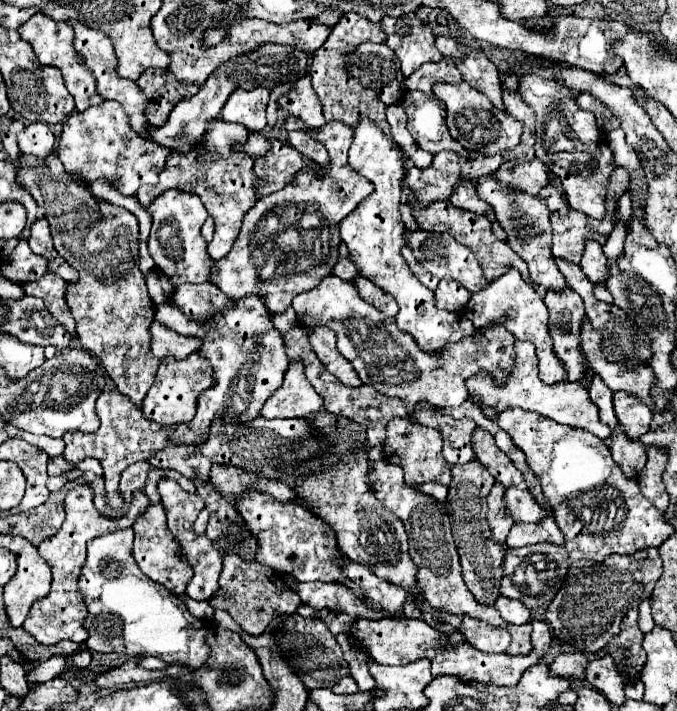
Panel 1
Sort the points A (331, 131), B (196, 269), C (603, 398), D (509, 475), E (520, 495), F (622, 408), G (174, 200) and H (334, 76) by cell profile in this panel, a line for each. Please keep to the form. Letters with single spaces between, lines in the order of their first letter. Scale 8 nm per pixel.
A
B G
C
D
E
F
H

